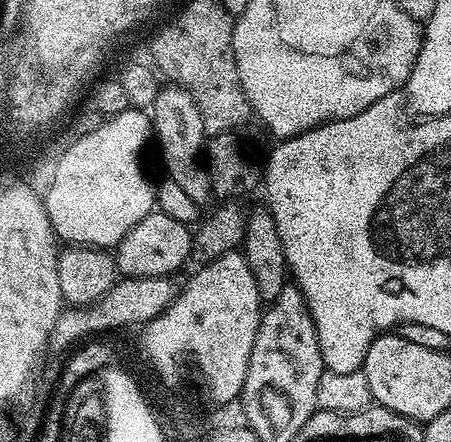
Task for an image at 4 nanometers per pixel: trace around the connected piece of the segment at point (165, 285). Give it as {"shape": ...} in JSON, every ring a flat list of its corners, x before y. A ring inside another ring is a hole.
{"shape":[[168,277,117,278,116,284,97,303,92,303,88,307,68,307,61,310,52,330,51,346,71,348,85,337,99,336,96,335,99,331,116,331,119,327,148,323,149,320,162,314,175,299,178,287,172,282,173,280]]}

